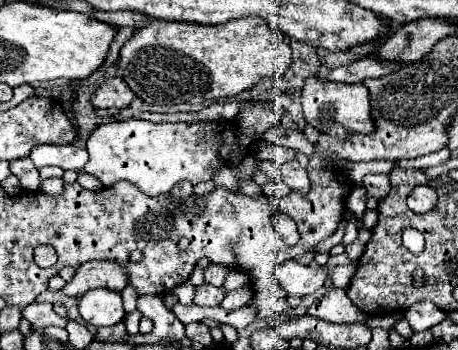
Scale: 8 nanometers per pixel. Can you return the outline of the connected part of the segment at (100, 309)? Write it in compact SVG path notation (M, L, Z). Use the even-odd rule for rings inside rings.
M90 290L80 298L80 316L86 324L96 328L114 326L124 320L122 298L118 292L110 290Z

